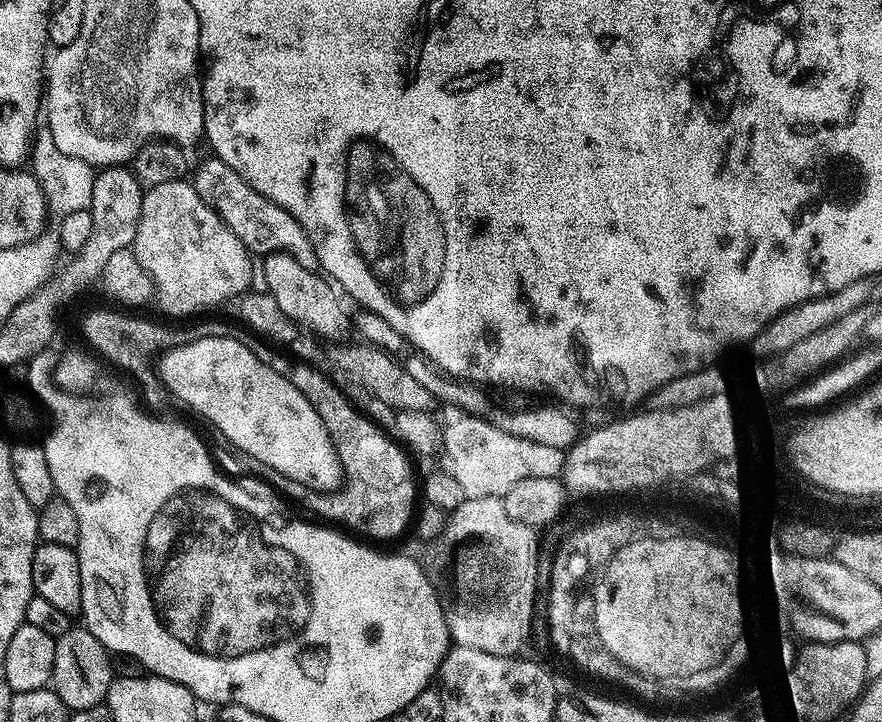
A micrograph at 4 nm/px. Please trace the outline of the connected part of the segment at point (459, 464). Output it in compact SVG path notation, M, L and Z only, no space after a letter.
M445 405L443 410L440 414L443 434L440 468L457 479L465 499L500 498L523 478L558 478L563 473L565 451L512 436L499 425L467 414L458 407Z

